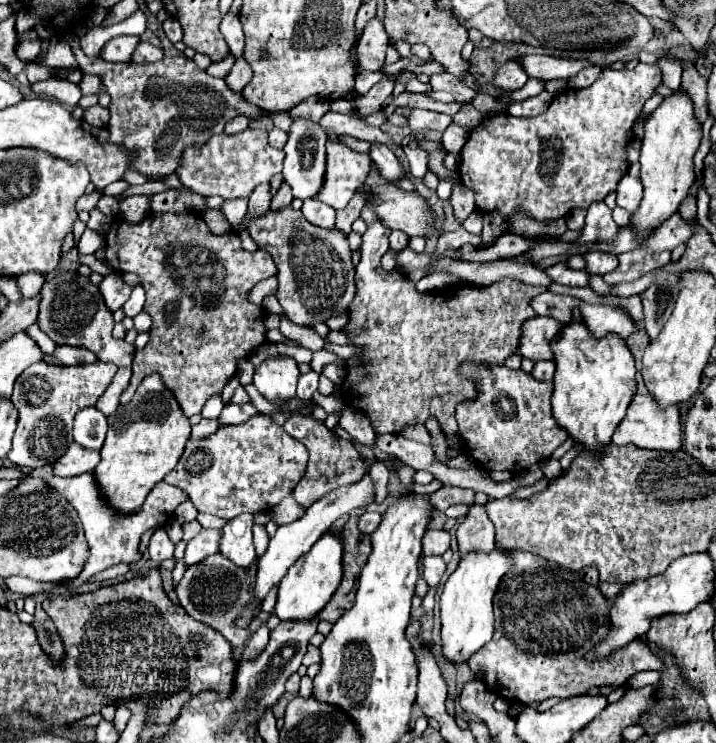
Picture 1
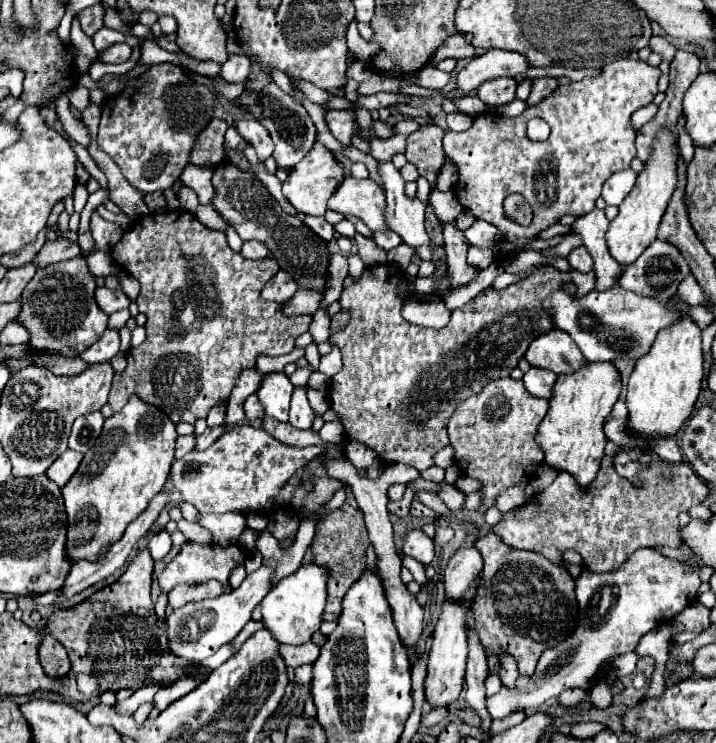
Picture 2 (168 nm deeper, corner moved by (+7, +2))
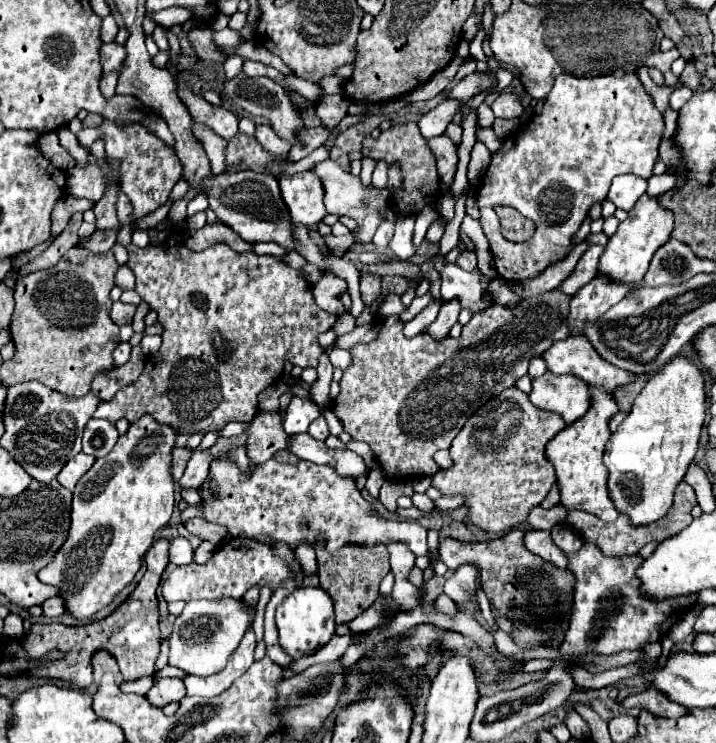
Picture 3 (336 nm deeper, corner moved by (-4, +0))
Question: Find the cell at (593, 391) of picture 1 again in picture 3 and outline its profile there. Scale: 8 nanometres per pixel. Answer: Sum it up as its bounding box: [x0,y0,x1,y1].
[546,388,618,522]

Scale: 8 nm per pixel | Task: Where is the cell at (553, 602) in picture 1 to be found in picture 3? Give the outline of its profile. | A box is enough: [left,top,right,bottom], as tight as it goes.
[440,530,572,622]

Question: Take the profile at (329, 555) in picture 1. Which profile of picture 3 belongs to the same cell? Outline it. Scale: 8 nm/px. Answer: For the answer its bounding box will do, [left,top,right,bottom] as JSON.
[276,588,334,660]

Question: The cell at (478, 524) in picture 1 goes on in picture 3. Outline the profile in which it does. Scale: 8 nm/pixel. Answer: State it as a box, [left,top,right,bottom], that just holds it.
[444,564,478,616]

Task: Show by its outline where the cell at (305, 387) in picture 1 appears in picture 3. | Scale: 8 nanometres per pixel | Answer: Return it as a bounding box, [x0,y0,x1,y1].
[308,416,330,442]

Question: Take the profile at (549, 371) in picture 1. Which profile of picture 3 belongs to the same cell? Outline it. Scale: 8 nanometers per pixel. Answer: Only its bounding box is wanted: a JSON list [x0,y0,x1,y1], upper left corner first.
[530,372,592,424]

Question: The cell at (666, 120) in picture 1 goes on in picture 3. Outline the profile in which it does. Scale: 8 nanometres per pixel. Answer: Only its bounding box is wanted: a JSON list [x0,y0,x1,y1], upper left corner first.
[598,194,674,284]

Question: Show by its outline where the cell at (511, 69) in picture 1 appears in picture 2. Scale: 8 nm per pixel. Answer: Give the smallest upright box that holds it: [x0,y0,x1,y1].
[477,78,517,106]

